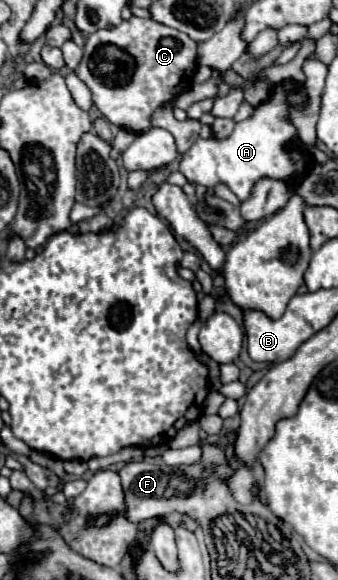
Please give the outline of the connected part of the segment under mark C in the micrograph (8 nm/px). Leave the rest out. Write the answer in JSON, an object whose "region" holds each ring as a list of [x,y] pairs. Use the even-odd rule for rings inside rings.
{"region":[[[132,16],[118,26],[90,34],[86,38],[84,58],[74,72],[90,88],[94,106],[106,120],[134,132],[146,132],[150,130],[152,112],[172,102],[174,96],[192,84],[198,66],[196,46],[184,32],[162,26],[152,18]]]}

